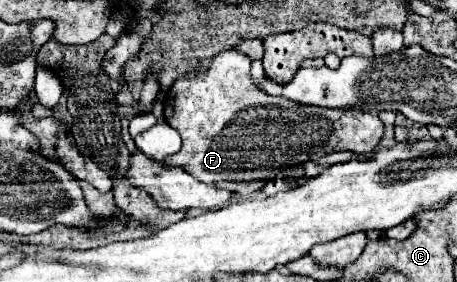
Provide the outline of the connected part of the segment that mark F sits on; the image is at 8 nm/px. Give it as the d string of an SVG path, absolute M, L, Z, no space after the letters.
M223 51L211 57L211 65L205 71L195 67L173 83L165 97L165 121L179 131L183 147L179 153L165 157L163 165L181 167L207 185L229 189L239 195L249 195L259 191L269 179L291 165L317 161L319 157L333 151L371 153L377 149L377 143L385 129L377 115L365 113L361 109L307 107L283 97L269 97L253 85L249 69L251 59L247 55L237 51Z

